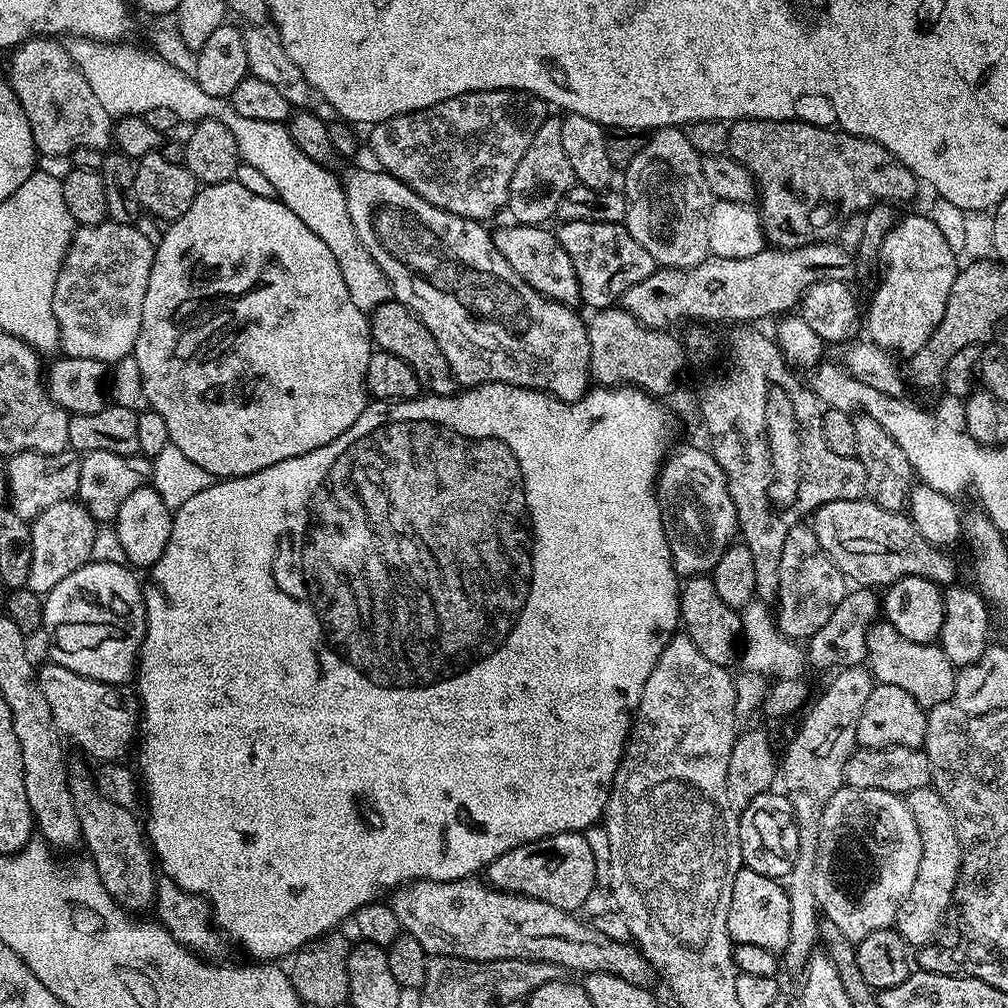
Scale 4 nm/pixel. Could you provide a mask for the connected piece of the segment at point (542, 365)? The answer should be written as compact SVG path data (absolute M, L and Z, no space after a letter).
M356 168L347 177L343 177L342 183L346 194L346 210L350 210L350 222L354 222L354 230L358 230L358 238L362 246L378 262L378 266L386 274L386 278L392 284L392 295L399 300L434 334L436 341L440 343L442 354L446 354L446 362L450 362L450 370L456 378L457 385L475 386L478 384L513 384L522 386L530 390L548 392L552 396L565 400L567 404L573 404L582 399L590 391L590 338L588 337L588 326L585 317L576 313L575 307L559 304L553 300L548 300L538 290L534 290L518 274L514 274L514 269L498 250L492 241L492 232L489 231L479 220L467 220L461 216L450 214L430 202L426 202L410 186L406 186L398 178L394 178L390 173L383 170L371 172L368 168Z

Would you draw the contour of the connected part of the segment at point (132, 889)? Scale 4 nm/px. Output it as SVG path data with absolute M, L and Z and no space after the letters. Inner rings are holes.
M73 775L70 780L74 810L80 823L80 839L83 847L88 847L87 855L96 867L102 886L114 898L121 908L133 914L144 914L156 903L158 887L157 869L154 867L154 857L146 843L146 832L136 821L136 812L123 808L99 793L93 777Z

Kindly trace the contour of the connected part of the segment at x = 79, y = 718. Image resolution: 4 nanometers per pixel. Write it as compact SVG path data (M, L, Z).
M51 662L39 665L38 679L42 694L50 706L52 724L69 745L77 744L96 762L124 760L132 739L133 744L137 739L138 725L142 720L140 701L131 691L127 692L127 687L91 680L66 666Z

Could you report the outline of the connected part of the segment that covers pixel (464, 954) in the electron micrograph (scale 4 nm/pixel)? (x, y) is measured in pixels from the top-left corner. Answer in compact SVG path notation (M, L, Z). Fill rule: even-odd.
M480 878L466 880L414 880L401 884L391 893L390 905L401 929L421 943L429 957L453 956L474 962L491 960L537 960L557 964L562 970L587 974L609 972L628 982L647 985L650 965L648 957L632 942L614 942L591 923L583 924L570 912L563 912L550 902L521 896L519 892L502 892Z

